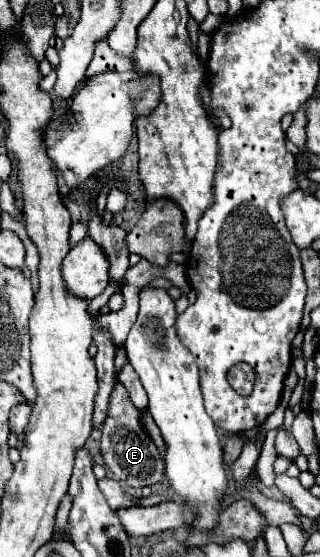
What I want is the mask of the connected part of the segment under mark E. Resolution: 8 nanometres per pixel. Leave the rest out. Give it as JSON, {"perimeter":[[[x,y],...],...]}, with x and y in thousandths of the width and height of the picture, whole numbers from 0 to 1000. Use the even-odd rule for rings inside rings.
{"perimeter":[[[363,688],[363,695],[344,709],[338,749],[325,756],[325,774],[319,774],[319,820],[331,828],[331,838],[356,849],[356,860],[413,878],[488,871],[513,856],[513,828],[500,824],[494,803],[463,785],[438,749],[444,745],[413,727],[400,702],[381,695],[381,688]]]}

